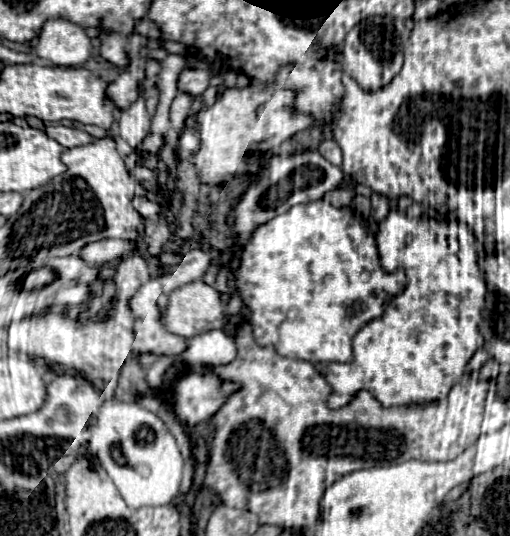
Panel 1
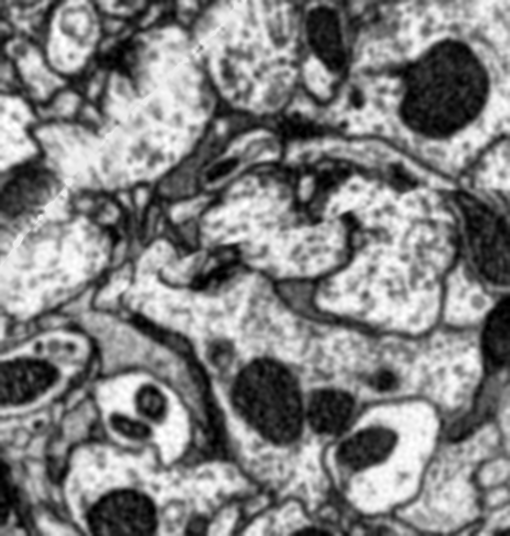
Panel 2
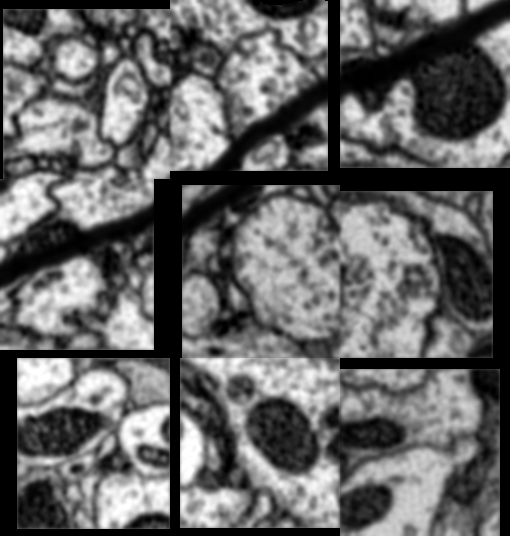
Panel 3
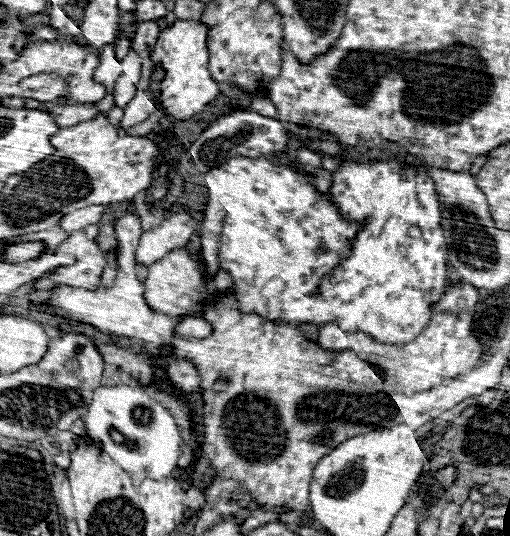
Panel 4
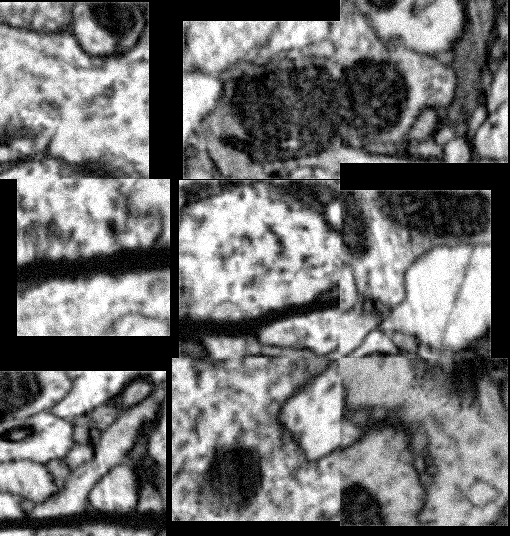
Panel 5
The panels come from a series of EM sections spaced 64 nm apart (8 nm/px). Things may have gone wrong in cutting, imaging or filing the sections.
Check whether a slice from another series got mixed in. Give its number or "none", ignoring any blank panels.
none

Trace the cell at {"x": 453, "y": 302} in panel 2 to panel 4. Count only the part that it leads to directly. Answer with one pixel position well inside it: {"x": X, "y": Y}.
{"x": 462, "y": 297}

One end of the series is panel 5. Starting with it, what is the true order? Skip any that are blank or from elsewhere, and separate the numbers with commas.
5, 1, 4, 3, 2

